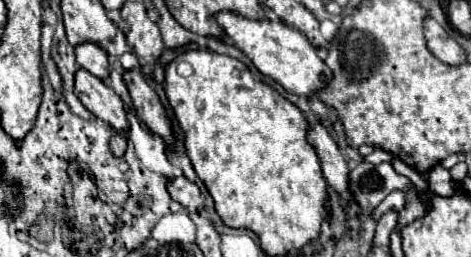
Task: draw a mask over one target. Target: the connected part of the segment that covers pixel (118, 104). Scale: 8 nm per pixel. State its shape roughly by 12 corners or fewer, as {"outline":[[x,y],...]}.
{"outline":[[85,69],[75,73],[81,103],[117,131],[127,131],[119,95]]}

